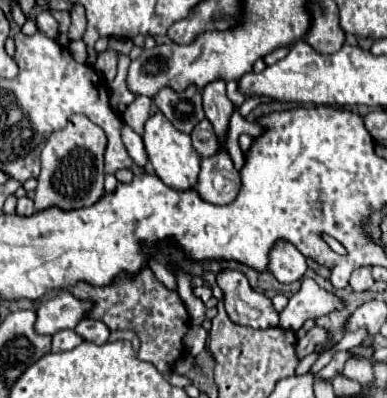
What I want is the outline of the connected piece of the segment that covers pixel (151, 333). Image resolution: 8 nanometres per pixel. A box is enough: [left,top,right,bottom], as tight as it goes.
[71,267,189,375]

